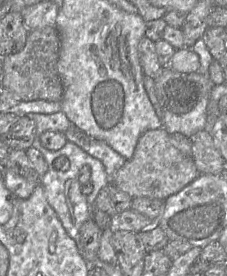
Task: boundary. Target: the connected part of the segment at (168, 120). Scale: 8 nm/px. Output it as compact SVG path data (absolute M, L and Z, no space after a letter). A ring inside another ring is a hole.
M201 98L198 103L185 114L175 114L169 110L162 112L162 128L168 134L180 133L191 137L207 126L207 107L209 98Z

